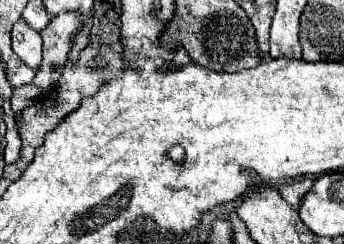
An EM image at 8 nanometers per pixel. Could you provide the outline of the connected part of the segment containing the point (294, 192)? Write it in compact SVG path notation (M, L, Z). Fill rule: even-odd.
M303 177L303 179L299 179L299 181L295 181L295 183L291 183L291 185L285 185L285 187L281 187L281 197L293 207L293 209L299 209L299 203L301 203L301 199L305 197L305 193L309 191L313 187L313 179L309 179L309 177Z

